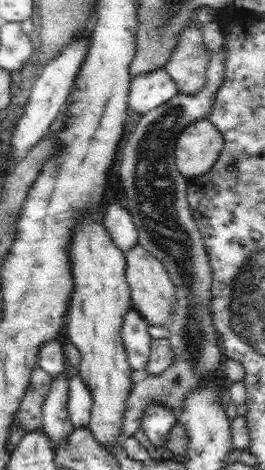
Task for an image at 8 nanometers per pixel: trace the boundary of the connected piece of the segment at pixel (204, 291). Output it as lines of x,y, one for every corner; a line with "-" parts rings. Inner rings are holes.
225,45
223,50
212,57
208,84
203,92
195,95
180,93
169,103
146,113
137,131
131,135
129,145
127,141
124,142
123,165
121,165
123,189
127,193
127,207
131,210
135,224
143,235
140,237
140,244
165,262
180,291
178,308
169,326
171,330
169,338
176,353
175,365
167,368
165,373
153,377
147,377
146,373
139,370
134,372
136,385
128,403
124,441
134,437
135,433
143,428
142,422
151,404
159,401
174,411
181,411
194,391
206,385
208,379
214,379
223,373
226,358
223,359
224,348
222,341
219,340
221,333
214,317
214,267
204,234
189,203
189,191
193,181
180,170
177,151
185,128
197,120
209,118
214,111
216,101
220,97
220,89
224,85
227,68
228,47

